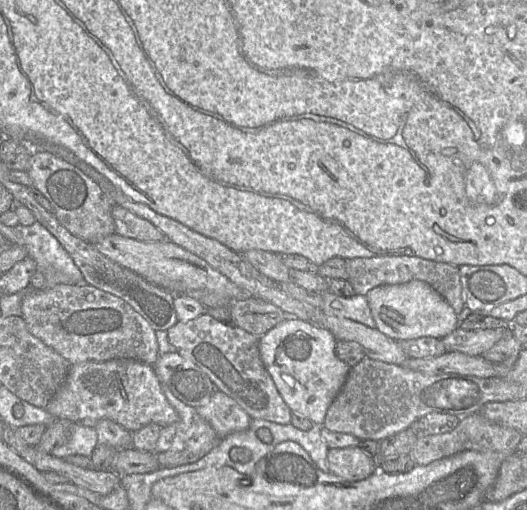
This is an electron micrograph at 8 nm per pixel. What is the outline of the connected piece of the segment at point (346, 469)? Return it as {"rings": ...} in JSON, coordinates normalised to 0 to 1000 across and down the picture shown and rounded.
{"rings":[[[679,875],[624,880],[620,906],[626,927],[666,945],[689,941],[717,920],[713,896],[694,890]]]}

